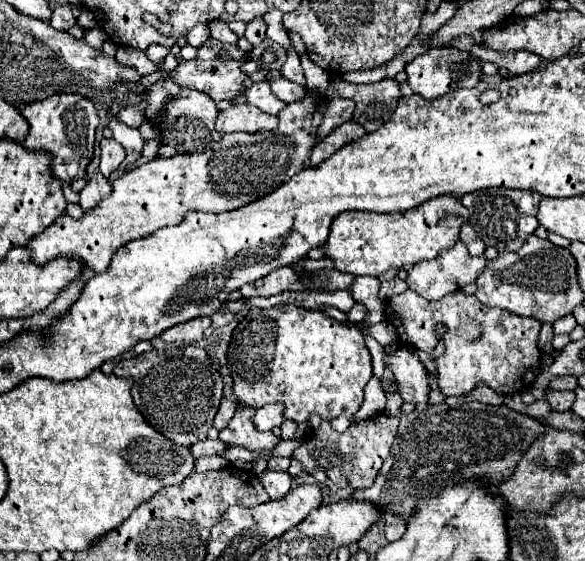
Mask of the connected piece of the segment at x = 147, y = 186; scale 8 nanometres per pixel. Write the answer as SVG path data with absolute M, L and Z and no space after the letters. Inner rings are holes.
M306 94L306 98L302 98L300 102L288 104L278 114L280 124L276 128L276 136L274 136L274 132L260 132L260 134L232 132L232 134L224 134L224 138L214 148L208 148L204 152L176 154L172 158L158 158L148 164L128 170L126 174L122 174L120 178L116 178L112 182L112 192L106 198L102 198L102 202L98 202L98 206L94 206L92 210L86 210L80 220L76 220L68 214L62 214L60 218L56 218L56 222L52 226L48 226L48 230L44 230L44 234L40 234L40 238L32 238L32 242L28 242L28 246L26 246L30 252L30 258L36 264L44 264L44 262L58 258L58 256L78 256L86 262L86 266L90 270L104 272L110 266L110 260L120 246L124 246L126 242L130 242L134 238L150 236L162 226L178 224L186 216L186 212L192 212L192 210L214 212L214 214L216 212L230 212L230 210L242 208L242 206L270 194L280 184L288 182L304 166L304 162L310 156L310 150L314 146L314 134L316 134L320 120L322 120L324 108L326 108L326 98Z

